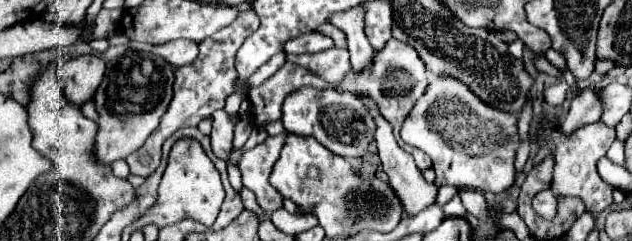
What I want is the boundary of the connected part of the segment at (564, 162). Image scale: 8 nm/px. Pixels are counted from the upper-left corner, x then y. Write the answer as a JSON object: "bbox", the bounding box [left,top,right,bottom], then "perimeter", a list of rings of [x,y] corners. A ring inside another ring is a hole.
{"bbox":[532,119,616,219],"perimeter":[[[550,119],[544,127],[540,127],[540,145],[550,145],[550,149],[552,149],[552,155],[556,159],[554,179],[552,179],[550,189],[541,191],[533,198],[532,206],[540,217],[554,219],[558,199],[574,195],[574,197],[580,197],[584,201],[586,213],[590,213],[594,219],[598,219],[598,215],[612,205],[614,187],[600,179],[600,175],[596,171],[596,161],[606,155],[608,147],[616,139],[616,129],[598,121],[598,123],[592,123],[592,125],[584,125],[582,129],[578,129],[570,137],[566,137],[558,129],[552,129],[552,127],[554,127],[554,119]]]}

